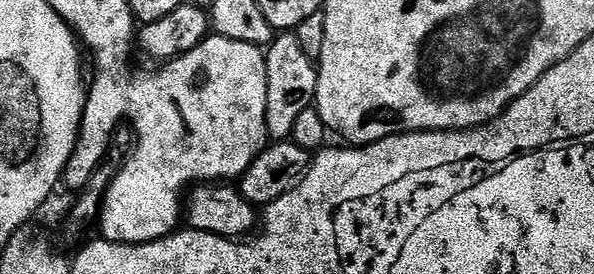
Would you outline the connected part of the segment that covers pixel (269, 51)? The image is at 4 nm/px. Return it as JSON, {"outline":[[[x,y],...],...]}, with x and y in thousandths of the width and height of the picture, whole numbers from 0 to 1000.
{"outline":[[[470,128],[448,168],[446,288],[449,292],[449,358],[446,361],[446,485],[458,518],[485,511],[493,478],[493,449],[500,449],[500,420],[507,405],[525,394],[537,255],[532,226],[507,186],[495,128]]]}

